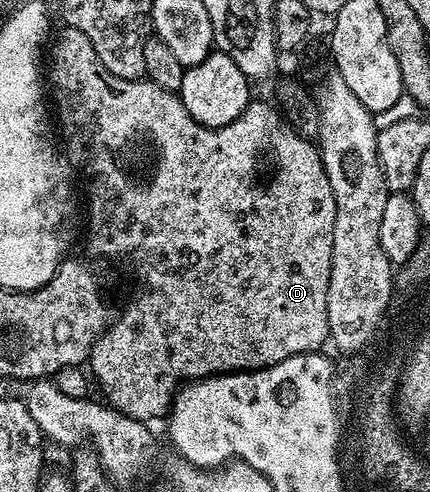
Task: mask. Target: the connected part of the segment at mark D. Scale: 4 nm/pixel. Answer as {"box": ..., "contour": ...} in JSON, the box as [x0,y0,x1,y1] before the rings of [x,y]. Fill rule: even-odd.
{"box":[49,27,337,423],"contour":[[[70,27],[62,30],[64,33],[54,41],[49,49],[49,57],[51,53],[51,89],[49,85],[49,93],[55,96],[55,109],[59,112],[59,129],[63,132],[63,141],[67,144],[66,156],[69,158],[70,164],[76,170],[83,169],[83,173],[87,176],[87,205],[85,201],[85,217],[87,221],[87,245],[95,253],[104,253],[107,257],[132,257],[135,260],[135,273],[139,276],[139,281],[143,284],[143,293],[139,293],[131,301],[131,306],[124,311],[123,314],[116,316],[108,325],[106,331],[96,339],[95,345],[91,349],[89,358],[89,369],[93,374],[94,380],[103,388],[102,396],[109,402],[111,408],[123,413],[127,417],[131,417],[134,421],[146,423],[153,422],[154,417],[160,419],[168,416],[171,402],[175,399],[175,394],[179,392],[184,383],[198,381],[205,377],[214,377],[220,373],[237,373],[240,371],[250,371],[252,369],[267,369],[270,365],[281,363],[285,359],[289,359],[293,355],[301,355],[302,353],[314,353],[322,350],[323,344],[329,341],[329,319],[327,318],[327,284],[329,283],[329,275],[331,274],[331,260],[333,259],[333,227],[337,219],[337,203],[333,199],[333,187],[329,187],[329,175],[323,166],[323,155],[319,151],[318,144],[314,140],[303,137],[288,124],[286,120],[281,119],[281,113],[274,104],[271,105],[267,101],[252,100],[247,109],[233,123],[229,123],[220,129],[210,129],[201,123],[197,123],[197,119],[193,119],[193,115],[189,115],[189,111],[185,111],[185,103],[178,95],[165,91],[161,87],[157,87],[152,81],[140,79],[138,81],[130,81],[129,79],[121,79],[117,75],[113,75],[105,67],[105,63],[101,63],[101,58],[97,55],[97,51],[93,51],[93,43],[89,43],[89,39],[85,39],[85,35],[80,29],[72,29]],[[262,153],[271,153],[271,161],[275,164],[275,174],[271,177],[268,185],[258,185],[255,182],[255,168],[259,165],[259,156]]]}

